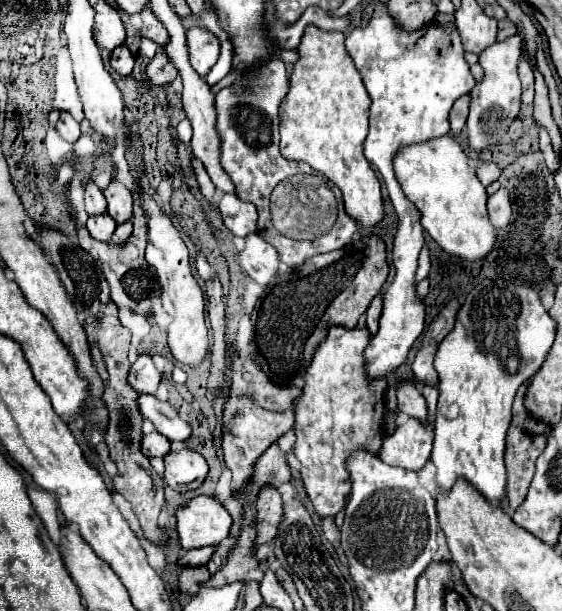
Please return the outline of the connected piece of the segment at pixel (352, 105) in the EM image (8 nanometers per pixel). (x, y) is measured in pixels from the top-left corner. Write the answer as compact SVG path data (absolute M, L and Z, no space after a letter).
M313 25L305 29L305 37L301 39L297 51L299 61L293 65L293 73L289 75L291 87L289 93L281 105L281 153L295 161L309 163L315 171L323 173L327 179L331 179L343 193L345 213L355 219L361 227L375 227L383 221L383 199L381 199L381 187L377 181L375 171L371 169L369 161L363 157L363 141L367 137L369 127L369 107L371 97L365 93L365 85L361 81L361 75L357 73L357 67L353 65L353 59L349 57L345 45L343 33L323 31Z

